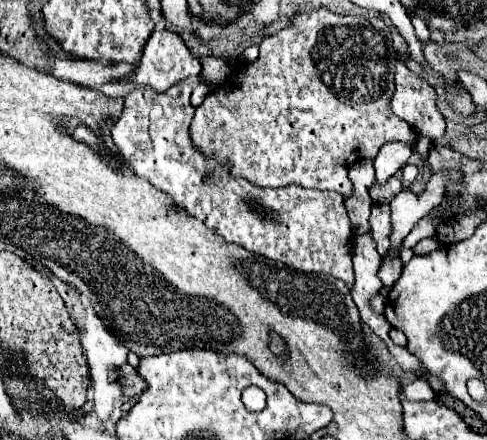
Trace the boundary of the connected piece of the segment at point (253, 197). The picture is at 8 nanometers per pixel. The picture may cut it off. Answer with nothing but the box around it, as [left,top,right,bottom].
[112,82,354,290]

